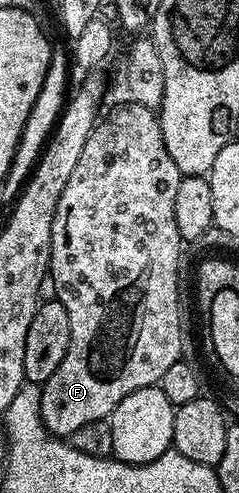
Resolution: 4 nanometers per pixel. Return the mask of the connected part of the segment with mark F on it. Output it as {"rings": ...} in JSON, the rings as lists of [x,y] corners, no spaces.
{"rings":[[[126,102],[115,108],[107,117],[96,123],[85,142],[81,158],[61,192],[57,202],[57,210],[53,214],[51,227],[51,274],[56,286],[55,299],[65,306],[65,314],[69,314],[69,350],[65,358],[61,358],[61,366],[53,370],[53,378],[49,378],[41,386],[41,418],[48,433],[60,438],[70,438],[73,430],[81,430],[81,426],[89,426],[89,422],[106,420],[111,411],[119,405],[121,398],[133,394],[133,390],[153,388],[159,379],[173,366],[173,362],[184,359],[183,353],[183,316],[179,313],[179,247],[181,241],[177,234],[177,218],[173,218],[173,201],[177,195],[177,182],[181,173],[177,170],[177,162],[169,158],[169,150],[165,150],[165,138],[161,134],[159,117],[154,111],[134,102]]]}

